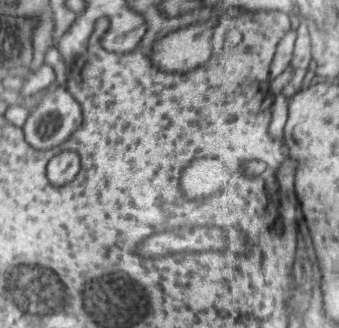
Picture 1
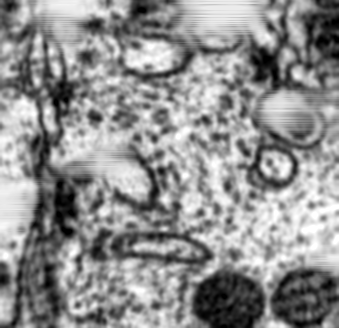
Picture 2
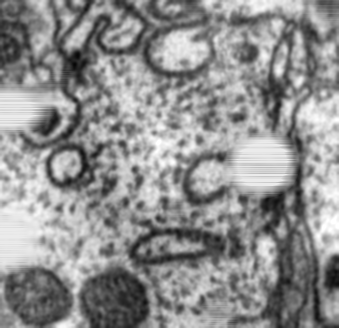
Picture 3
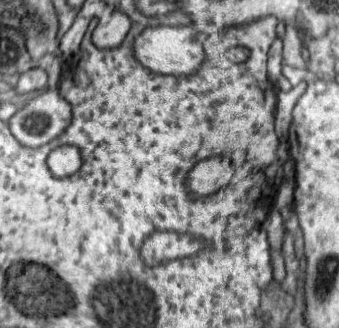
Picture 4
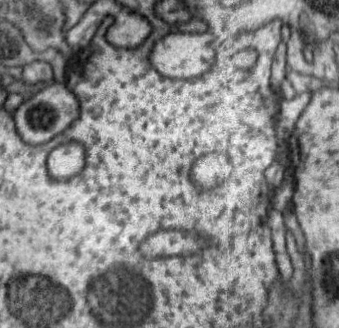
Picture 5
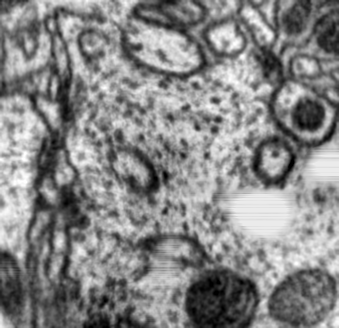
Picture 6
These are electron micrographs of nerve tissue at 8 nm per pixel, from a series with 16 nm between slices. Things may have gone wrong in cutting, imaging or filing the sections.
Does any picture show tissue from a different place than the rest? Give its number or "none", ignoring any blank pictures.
none

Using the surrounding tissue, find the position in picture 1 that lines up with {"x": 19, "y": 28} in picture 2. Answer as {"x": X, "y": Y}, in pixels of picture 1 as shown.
{"x": 322, "y": 26}

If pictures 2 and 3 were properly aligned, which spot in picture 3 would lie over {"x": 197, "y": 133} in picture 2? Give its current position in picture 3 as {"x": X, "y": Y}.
{"x": 139, "y": 140}

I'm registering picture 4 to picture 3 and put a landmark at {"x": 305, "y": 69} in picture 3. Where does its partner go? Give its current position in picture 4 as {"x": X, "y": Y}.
{"x": 301, "y": 63}

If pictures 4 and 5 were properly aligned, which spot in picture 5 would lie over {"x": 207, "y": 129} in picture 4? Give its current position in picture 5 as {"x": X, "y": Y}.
{"x": 199, "y": 128}

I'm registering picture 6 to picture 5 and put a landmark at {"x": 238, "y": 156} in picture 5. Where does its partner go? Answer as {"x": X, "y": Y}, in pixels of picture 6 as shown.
{"x": 102, "y": 154}

